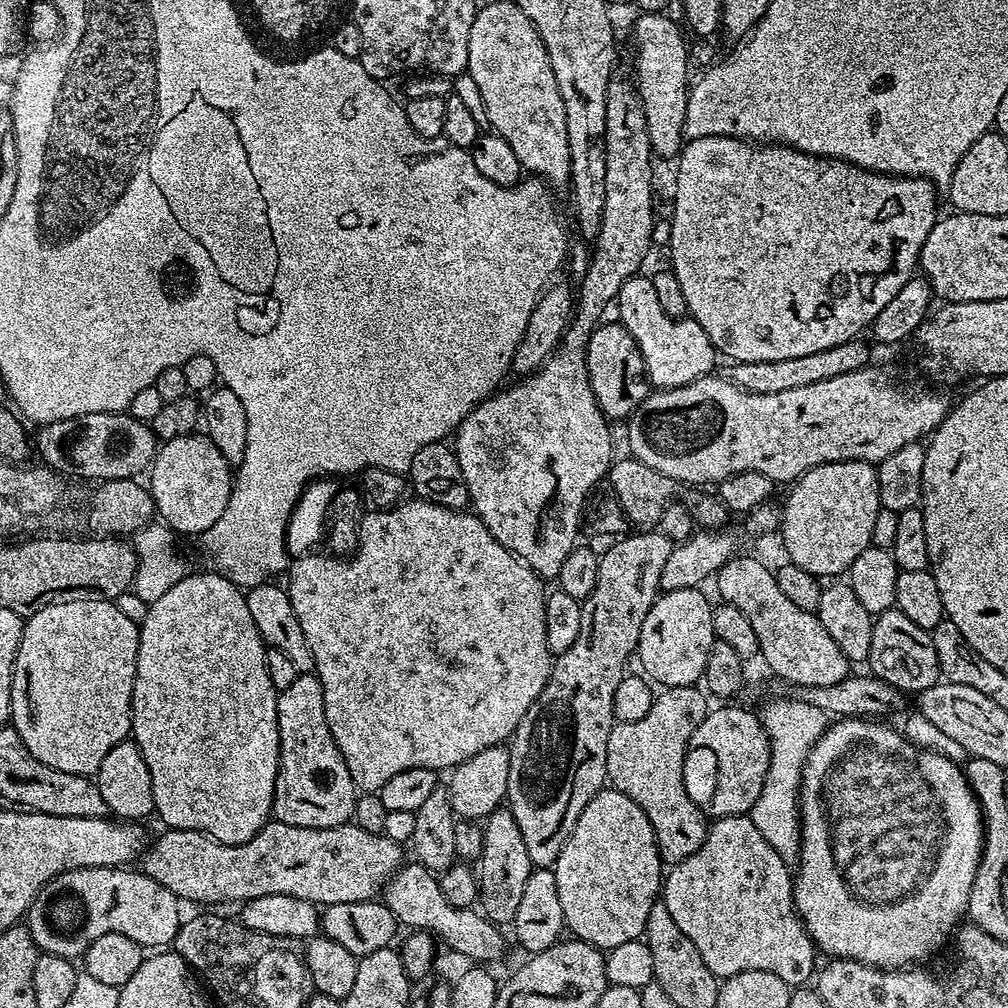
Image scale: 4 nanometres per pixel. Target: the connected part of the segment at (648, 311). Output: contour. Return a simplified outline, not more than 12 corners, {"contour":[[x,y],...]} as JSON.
{"contour":[[651,275],[622,282],[619,323],[653,389],[686,386],[718,353],[694,319],[662,310]]}

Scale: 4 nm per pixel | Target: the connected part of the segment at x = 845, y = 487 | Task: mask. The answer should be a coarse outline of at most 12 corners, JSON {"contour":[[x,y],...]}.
{"contour":[[875,464],[814,466],[791,485],[778,533],[817,578],[872,547]]}

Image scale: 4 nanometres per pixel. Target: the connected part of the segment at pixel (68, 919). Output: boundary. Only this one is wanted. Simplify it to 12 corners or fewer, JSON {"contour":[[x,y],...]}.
{"contour":[[138,870],[51,880],[29,908],[37,947],[78,958],[102,934],[171,945],[179,897]]}

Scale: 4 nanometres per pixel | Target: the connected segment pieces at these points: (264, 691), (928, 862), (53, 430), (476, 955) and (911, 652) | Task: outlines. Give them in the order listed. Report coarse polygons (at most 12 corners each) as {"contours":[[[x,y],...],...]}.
{"contours":[[[247,595],[140,623],[131,739],[165,829],[272,816],[276,687]],[[837,719],[792,893],[825,957],[899,970],[965,919],[959,763]],[[127,412],[37,429],[47,467],[86,482],[151,467],[158,441]],[[405,863],[382,889],[403,927],[445,940],[468,962],[500,960],[503,931],[451,904],[439,879]],[[873,619],[871,675],[905,694],[942,680],[931,632]]]}

